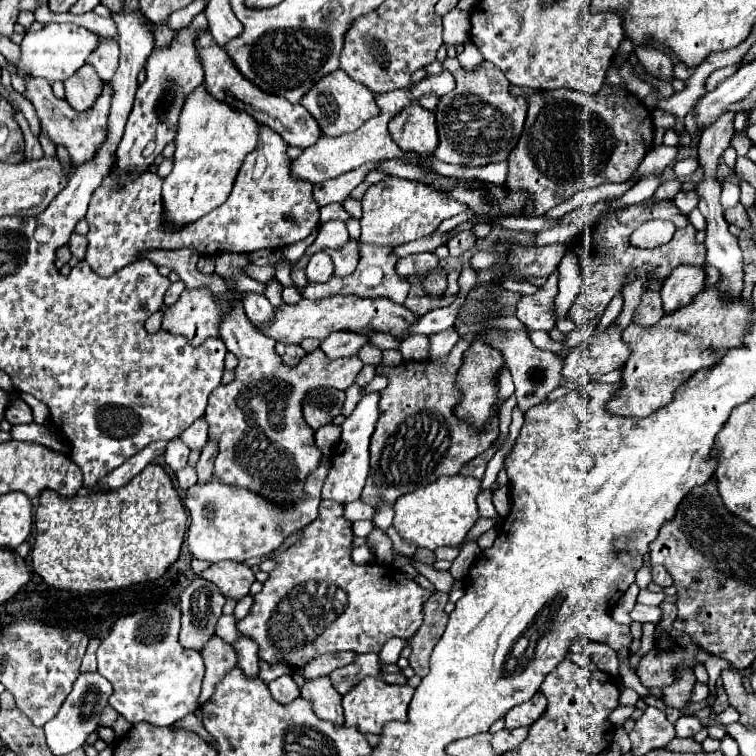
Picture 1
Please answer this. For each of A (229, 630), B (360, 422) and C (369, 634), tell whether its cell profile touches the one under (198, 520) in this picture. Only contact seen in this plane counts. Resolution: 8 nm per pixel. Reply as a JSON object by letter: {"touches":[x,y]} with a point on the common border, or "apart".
{"A":"apart","B":{"touches":[323,483]},"C":{"touches":[316,516]}}

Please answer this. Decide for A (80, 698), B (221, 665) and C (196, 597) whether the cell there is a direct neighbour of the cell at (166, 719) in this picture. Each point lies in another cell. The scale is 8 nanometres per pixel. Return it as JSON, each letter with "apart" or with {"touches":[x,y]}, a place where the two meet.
{"A":{"touches":[109,682]},"B":{"touches":[202,678]},"C":{"touches":[179,632]}}

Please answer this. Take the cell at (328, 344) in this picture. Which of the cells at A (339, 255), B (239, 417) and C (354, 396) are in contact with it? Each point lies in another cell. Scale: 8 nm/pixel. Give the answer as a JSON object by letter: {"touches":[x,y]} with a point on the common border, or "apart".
{"A":"apart","B":{"touches":[337,357]},"C":"apart"}

